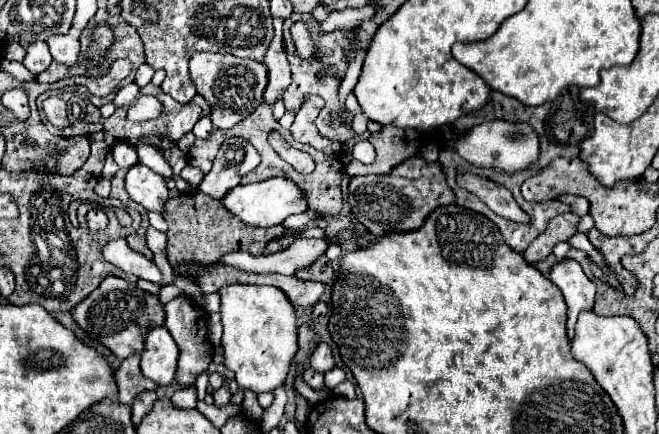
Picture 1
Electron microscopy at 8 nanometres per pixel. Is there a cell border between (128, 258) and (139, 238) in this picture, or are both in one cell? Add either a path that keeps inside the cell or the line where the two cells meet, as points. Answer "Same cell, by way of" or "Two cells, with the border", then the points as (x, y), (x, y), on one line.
Two cells, with the border (126, 238), (128, 245), (132, 249), (134, 249), (134, 251), (143, 253), (146, 257), (148, 257), (148, 259), (153, 259)

